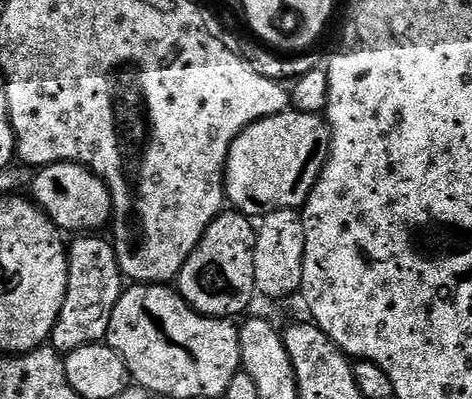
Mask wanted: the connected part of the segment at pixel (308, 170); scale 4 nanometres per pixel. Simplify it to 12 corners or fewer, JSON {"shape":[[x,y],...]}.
{"shape":[[291,108],[230,146],[229,205],[254,220],[305,207],[330,124]]}

